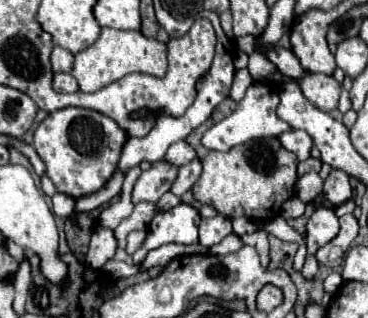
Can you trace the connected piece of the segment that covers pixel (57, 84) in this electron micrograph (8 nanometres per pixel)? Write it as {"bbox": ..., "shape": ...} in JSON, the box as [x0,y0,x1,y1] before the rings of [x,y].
{"bbox":[53,73,79,93],"shape":[[[55,73],[53,75],[53,89],[57,93],[73,93],[73,91],[79,91],[79,85],[71,73]]]}

